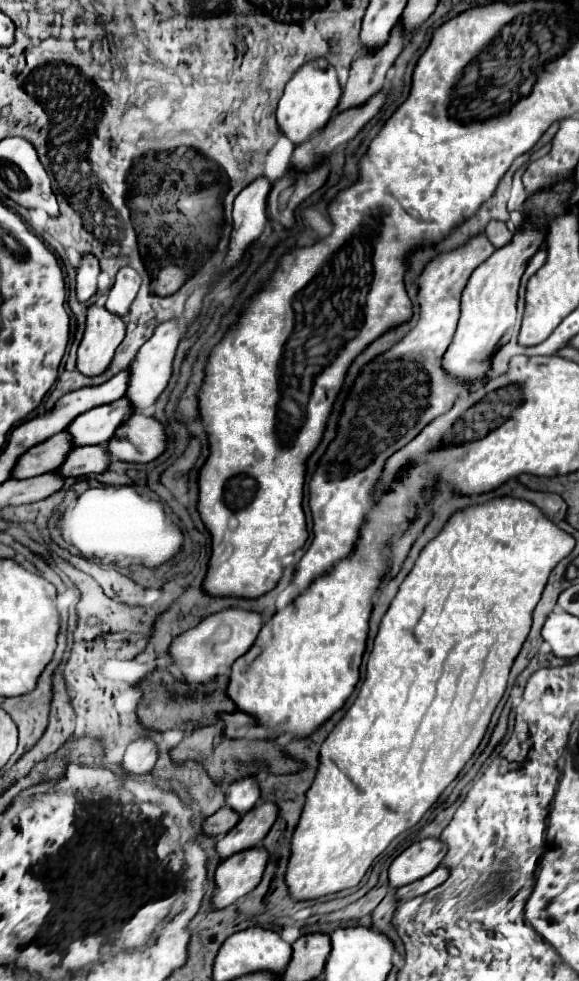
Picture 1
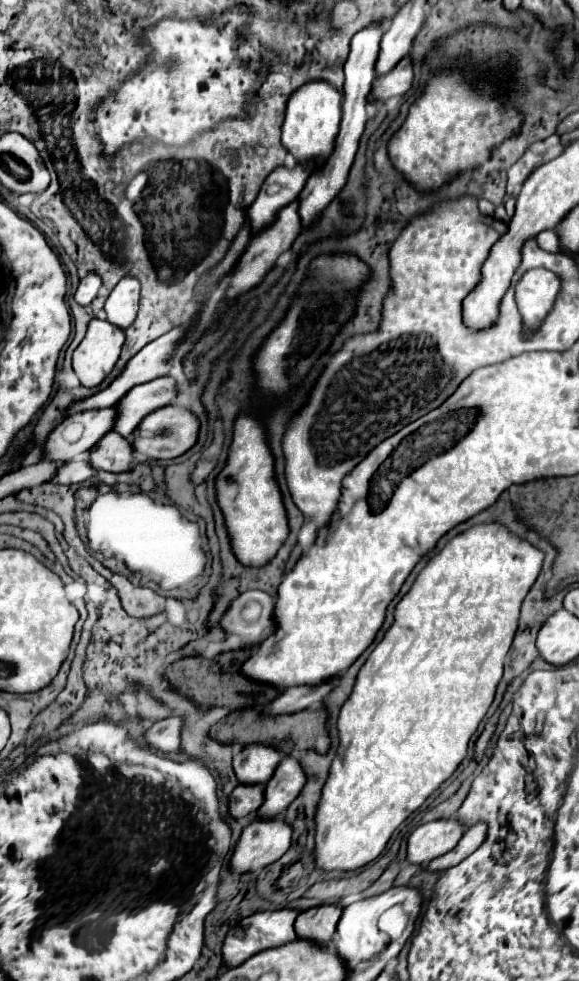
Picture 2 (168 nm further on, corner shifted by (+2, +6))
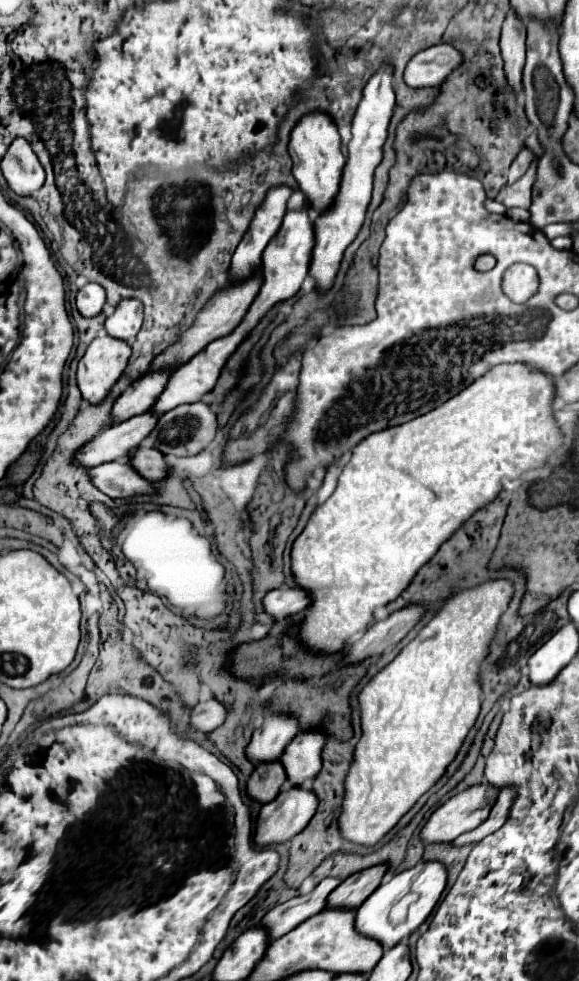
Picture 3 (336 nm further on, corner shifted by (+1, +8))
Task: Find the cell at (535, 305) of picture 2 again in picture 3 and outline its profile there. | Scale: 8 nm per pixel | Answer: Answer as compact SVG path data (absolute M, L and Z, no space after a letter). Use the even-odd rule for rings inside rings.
M512 264L502 276L502 290L512 302L526 302L538 290L538 274L528 264Z

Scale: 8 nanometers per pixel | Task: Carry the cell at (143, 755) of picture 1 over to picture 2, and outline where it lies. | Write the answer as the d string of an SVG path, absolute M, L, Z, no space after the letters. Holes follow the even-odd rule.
M179 716L163 718L143 734L143 740L149 748L155 748L159 752L175 752L179 750L181 726L183 726L183 718Z

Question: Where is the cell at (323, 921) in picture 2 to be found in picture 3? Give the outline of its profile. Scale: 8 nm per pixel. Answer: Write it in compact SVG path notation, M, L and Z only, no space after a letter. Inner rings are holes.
M378 864L366 870L360 870L352 876L346 878L346 882L342 882L332 896L328 898L328 906L340 906L340 908L358 908L382 882L382 878L386 876L388 866L386 864Z

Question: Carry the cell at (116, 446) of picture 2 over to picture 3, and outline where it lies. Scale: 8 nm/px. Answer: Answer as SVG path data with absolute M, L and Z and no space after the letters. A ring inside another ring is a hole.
M138 448L130 462L132 462L132 466L134 466L146 480L158 482L158 480L166 480L166 478L168 478L166 458L164 458L162 452L154 450L154 448Z

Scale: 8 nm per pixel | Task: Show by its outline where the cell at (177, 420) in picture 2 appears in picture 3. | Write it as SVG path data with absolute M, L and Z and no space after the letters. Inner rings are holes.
M194 402L194 404L182 404L170 412L164 412L162 418L158 420L152 436L158 442L156 448L164 454L196 456L208 448L208 444L216 436L216 430L218 430L218 422L216 422L216 414L210 410L210 406L204 402Z

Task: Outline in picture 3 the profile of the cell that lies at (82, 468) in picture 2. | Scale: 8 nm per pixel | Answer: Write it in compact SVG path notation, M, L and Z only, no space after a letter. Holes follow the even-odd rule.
M106 462L90 472L94 486L108 494L110 498L134 498L134 496L158 496L160 490L154 488L146 478L142 478L128 462Z

